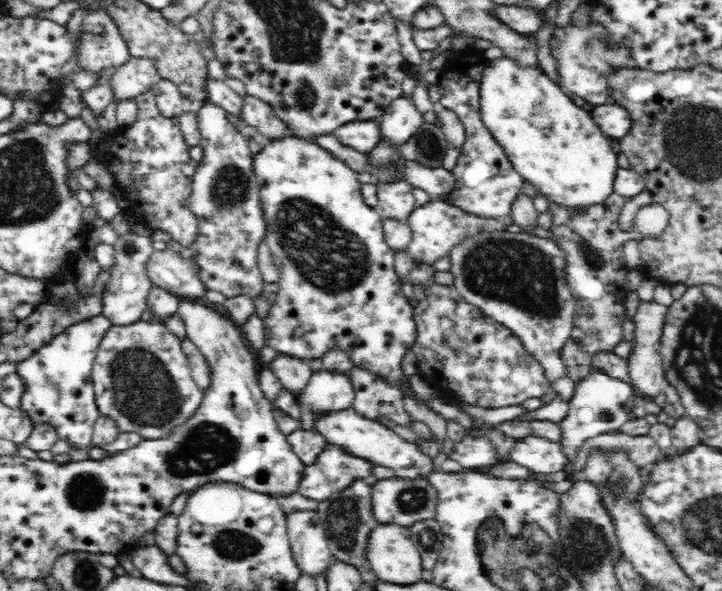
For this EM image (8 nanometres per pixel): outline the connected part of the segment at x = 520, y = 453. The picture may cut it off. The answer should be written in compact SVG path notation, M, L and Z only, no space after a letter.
M528 433L513 440L508 460L523 464L536 472L550 472L561 469L563 456L555 440Z

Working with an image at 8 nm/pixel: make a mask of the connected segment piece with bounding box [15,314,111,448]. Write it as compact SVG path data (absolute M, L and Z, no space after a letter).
M95 314L84 320L77 320L69 324L60 332L53 334L52 340L45 341L40 348L34 349L24 360L16 364L16 374L20 379L22 392L19 407L29 417L33 427L47 424L53 428L58 439L69 442L72 448L89 448L91 446L91 432L99 412L94 402L91 368L95 359L96 348L102 333L111 325L110 319Z

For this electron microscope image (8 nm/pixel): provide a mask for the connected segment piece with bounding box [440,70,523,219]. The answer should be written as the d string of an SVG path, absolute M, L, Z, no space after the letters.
M471 72L471 80L458 77L456 86L444 78L442 88L443 106L446 111L457 114L464 126L464 142L460 147L456 162L449 170L453 183L441 195L440 200L458 211L478 216L481 219L497 219L509 216L514 198L521 193L523 178L514 168L505 150L492 137L488 128L482 123L478 107L478 72Z

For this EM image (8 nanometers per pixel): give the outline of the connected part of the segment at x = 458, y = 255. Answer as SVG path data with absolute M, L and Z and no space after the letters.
M506 228L474 231L465 233L447 250L448 272L452 274L452 287L468 302L478 307L486 316L506 325L518 336L522 345L534 353L536 360L546 369L547 377L552 381L556 394L560 393L570 399L574 381L563 371L558 351L568 340L573 330L576 303L563 273L561 252L548 238L542 238L521 232L509 232Z

